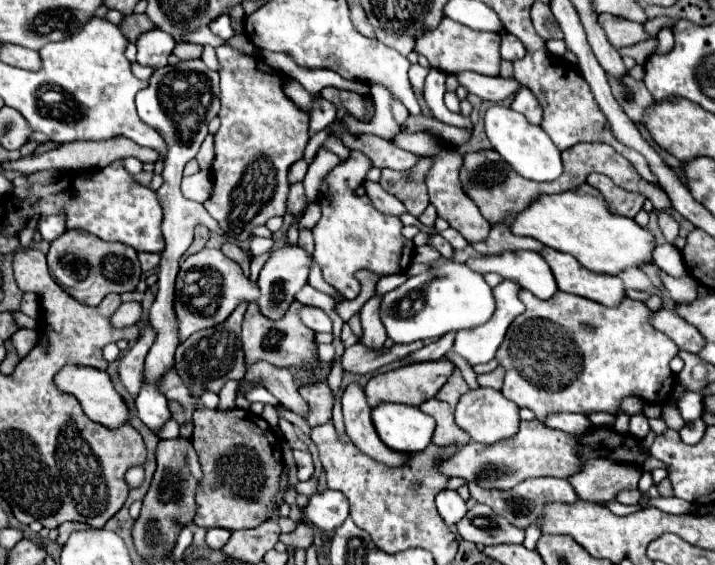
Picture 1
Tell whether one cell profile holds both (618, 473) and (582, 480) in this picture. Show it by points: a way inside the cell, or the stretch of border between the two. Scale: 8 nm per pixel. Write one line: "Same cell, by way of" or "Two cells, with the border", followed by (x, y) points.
Same cell, by way of (600, 472)

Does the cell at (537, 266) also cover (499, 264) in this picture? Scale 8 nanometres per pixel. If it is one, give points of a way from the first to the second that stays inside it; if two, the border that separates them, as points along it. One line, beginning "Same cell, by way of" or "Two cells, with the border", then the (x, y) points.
Same cell, by way of (518, 268)

